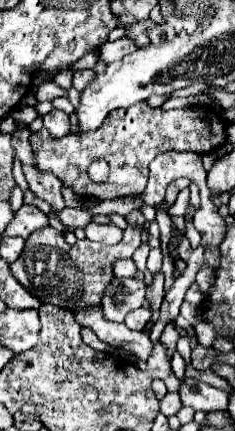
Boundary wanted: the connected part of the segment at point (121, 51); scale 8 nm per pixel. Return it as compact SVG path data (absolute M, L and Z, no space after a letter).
M120 38L116 42L106 42L100 50L100 60L110 64L114 60L122 60L122 56L126 56L134 50L138 50L138 44L134 44L134 40L130 40L130 38Z

